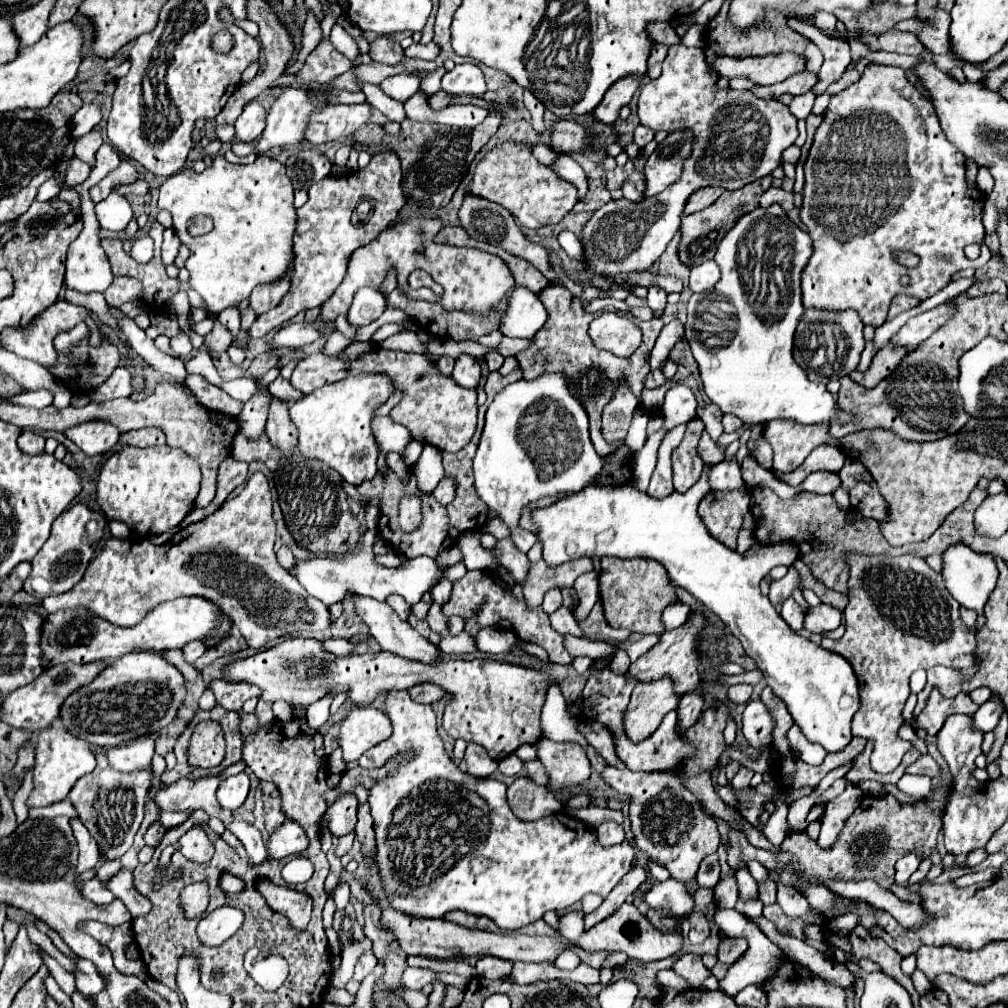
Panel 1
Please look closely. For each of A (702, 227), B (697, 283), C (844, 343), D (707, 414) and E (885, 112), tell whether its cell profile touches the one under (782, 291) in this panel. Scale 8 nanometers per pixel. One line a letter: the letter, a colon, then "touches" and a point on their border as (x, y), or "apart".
A: touches (730, 227)
B: touches (717, 280)
C: touches (795, 360)
D: touches (718, 407)
E: touches (805, 268)

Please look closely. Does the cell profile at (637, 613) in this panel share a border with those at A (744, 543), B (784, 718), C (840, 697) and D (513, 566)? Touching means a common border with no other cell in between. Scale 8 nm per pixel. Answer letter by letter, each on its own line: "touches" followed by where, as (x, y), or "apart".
A: apart
B: apart
C: touches (645, 559)
D: apart

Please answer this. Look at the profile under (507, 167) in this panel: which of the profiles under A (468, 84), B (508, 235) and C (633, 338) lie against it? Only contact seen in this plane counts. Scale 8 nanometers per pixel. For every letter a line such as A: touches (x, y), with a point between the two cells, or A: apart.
A: apart
B: touches (499, 205)
C: apart

